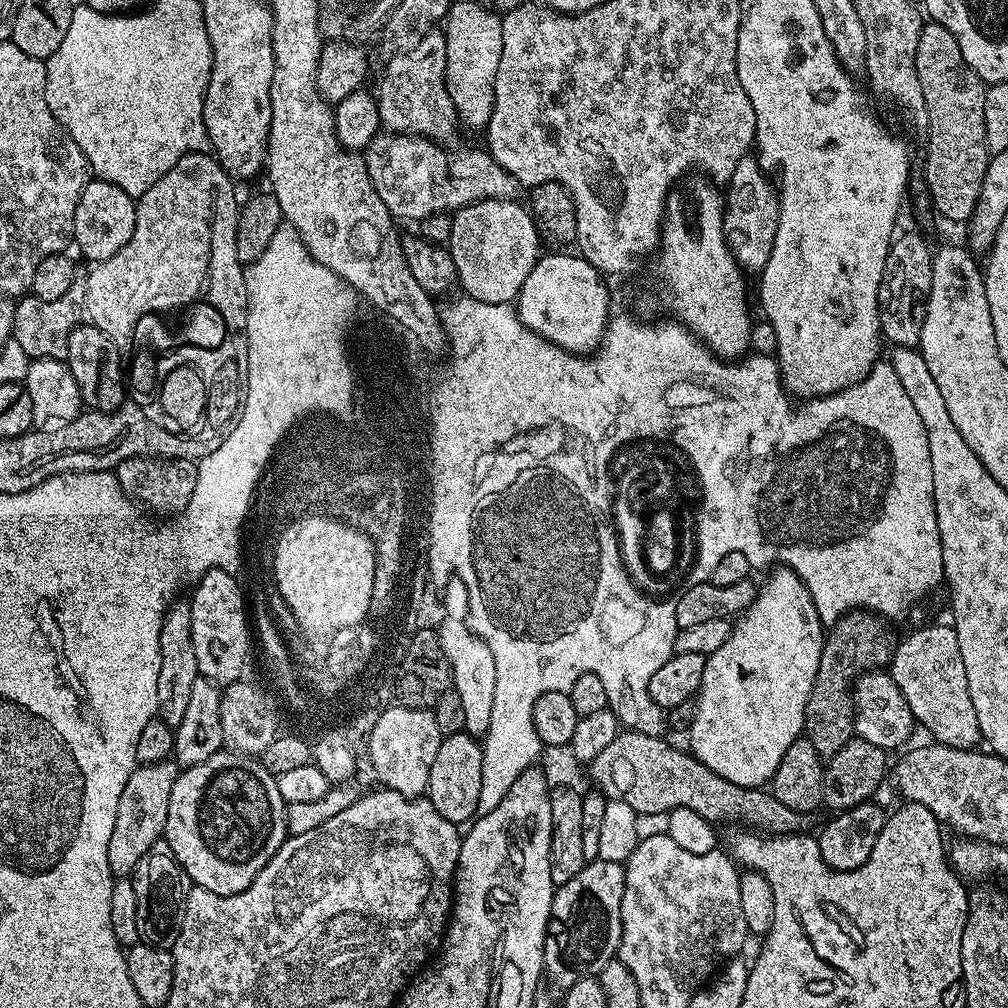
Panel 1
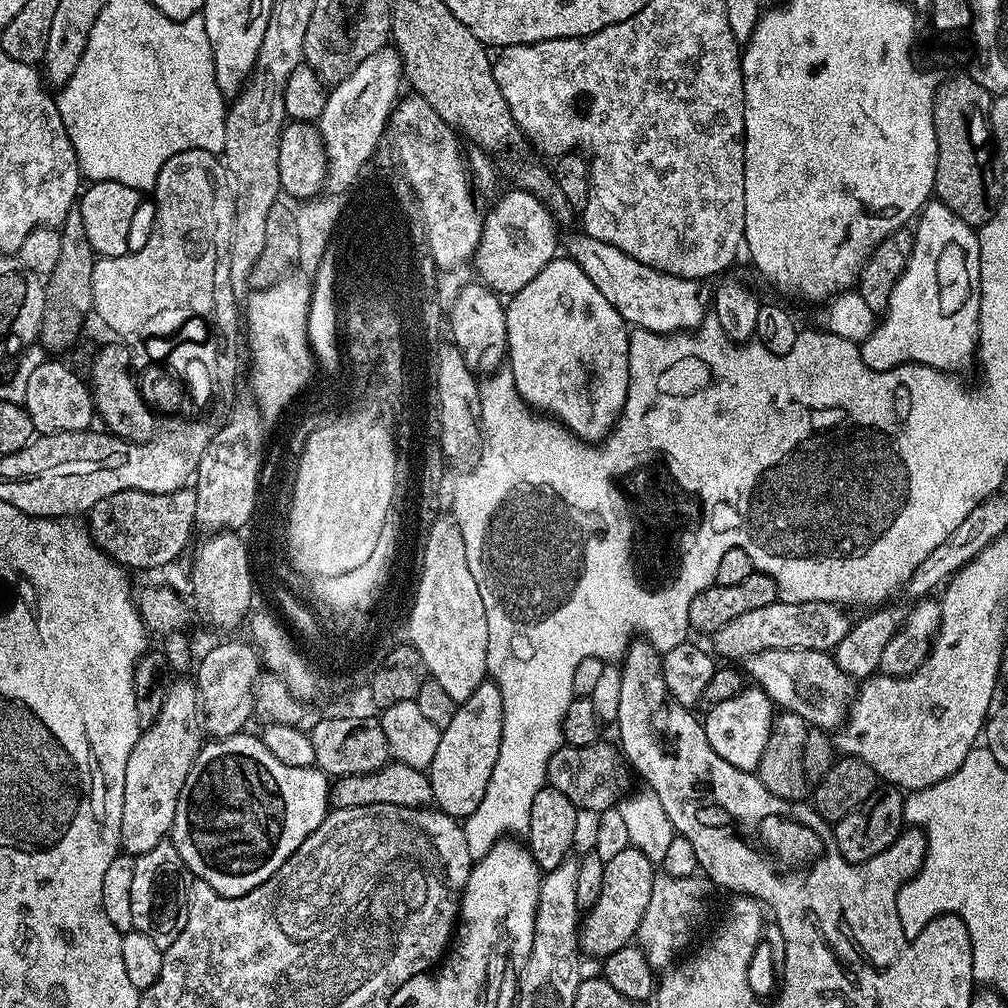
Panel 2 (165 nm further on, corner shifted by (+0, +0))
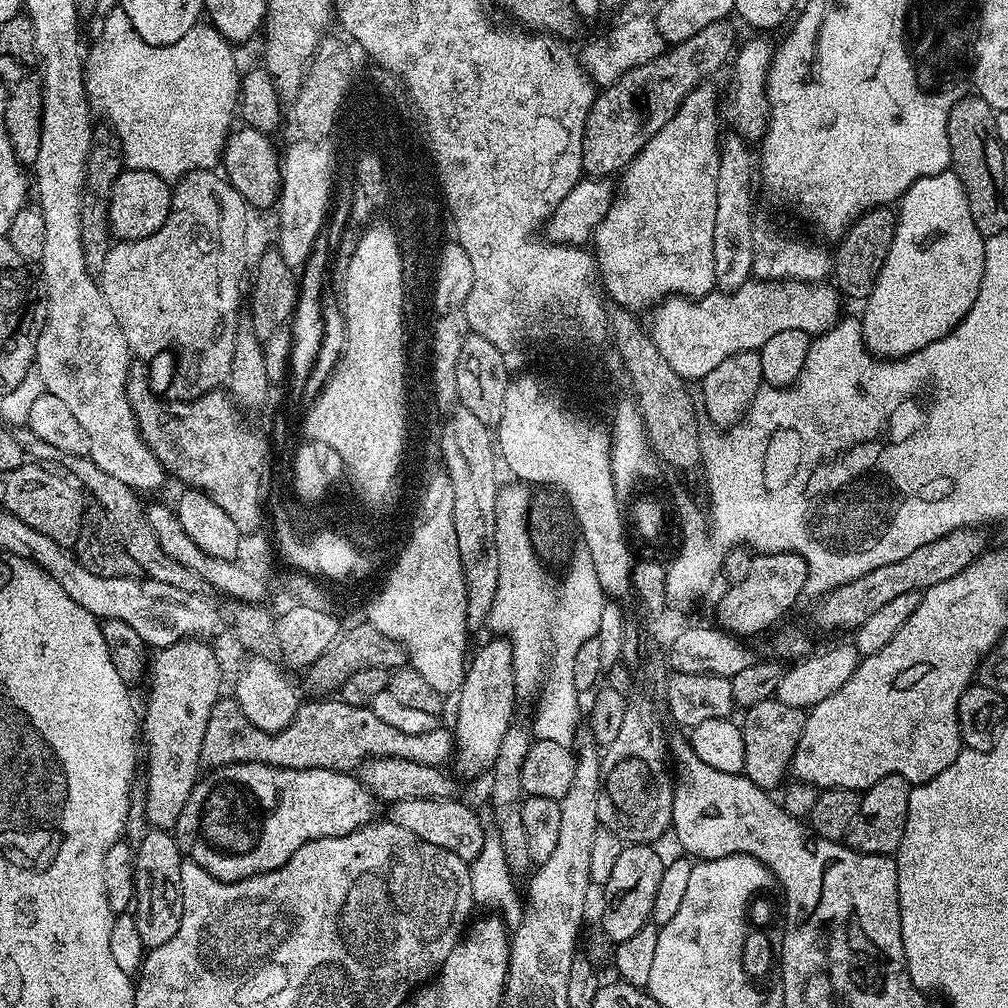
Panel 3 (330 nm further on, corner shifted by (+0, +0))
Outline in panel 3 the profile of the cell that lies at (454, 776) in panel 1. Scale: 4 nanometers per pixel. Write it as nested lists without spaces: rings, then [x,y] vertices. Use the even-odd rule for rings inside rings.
[[[491,638],[480,649],[471,653],[464,680],[460,683],[456,700],[456,728],[454,727],[455,775],[472,780],[475,776],[491,773],[496,767],[498,750],[506,730],[513,727],[512,711],[518,693],[514,678],[514,654],[507,640]]]

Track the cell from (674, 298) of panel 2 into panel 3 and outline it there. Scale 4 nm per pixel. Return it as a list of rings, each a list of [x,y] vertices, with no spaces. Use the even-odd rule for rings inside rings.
[[[751,278],[738,289],[732,292],[713,290],[706,296],[692,298],[686,296],[670,296],[655,305],[651,309],[652,326],[650,325],[650,335],[654,342],[654,346],[658,348],[658,353],[665,359],[665,364],[669,365],[674,373],[681,377],[685,382],[700,382],[706,374],[710,374],[710,370],[714,370],[714,366],[718,366],[718,362],[726,362],[726,358],[730,358],[739,352],[755,352],[766,342],[770,342],[770,338],[774,338],[774,334],[779,334],[782,330],[802,330],[808,336],[813,338],[821,336],[824,332],[828,332],[832,327],[842,319],[840,312],[840,300],[842,296],[839,291],[831,283],[828,282],[765,282],[760,278]]]

